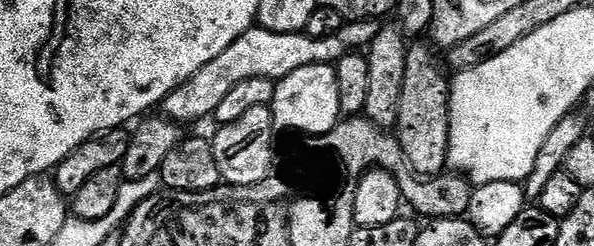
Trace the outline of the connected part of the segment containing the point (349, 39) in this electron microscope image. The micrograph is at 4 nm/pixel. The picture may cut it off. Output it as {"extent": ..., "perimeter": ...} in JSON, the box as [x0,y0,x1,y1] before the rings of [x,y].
{"extent":[162,20,382,126],"perimeter":[[[350,20],[344,23],[338,34],[330,34],[330,38],[310,38],[303,32],[271,32],[259,26],[248,28],[214,62],[206,62],[198,74],[194,74],[182,86],[178,86],[165,98],[162,112],[169,120],[175,120],[181,126],[192,124],[195,120],[215,117],[216,107],[238,86],[238,82],[246,82],[246,78],[270,78],[277,82],[286,79],[294,70],[302,70],[302,66],[315,64],[335,65],[343,56],[351,52],[367,49],[374,42],[382,27],[380,20]]]}

